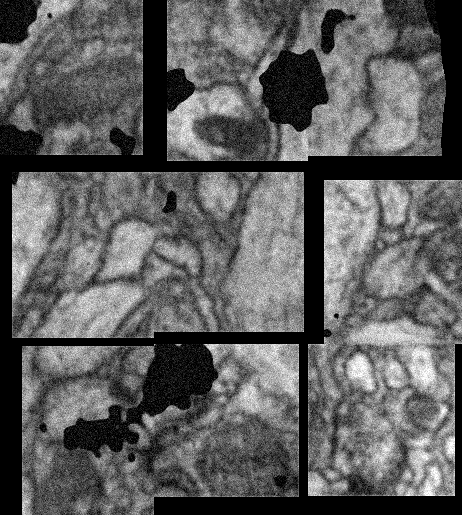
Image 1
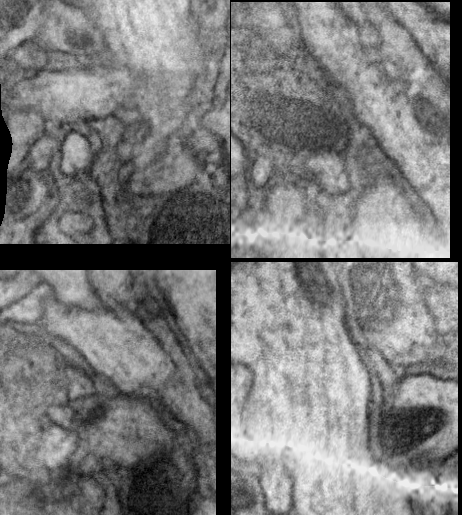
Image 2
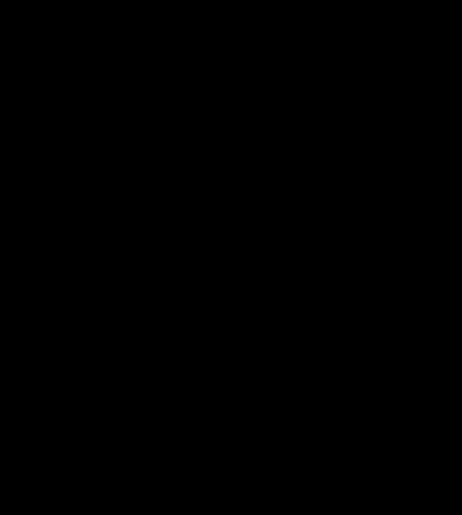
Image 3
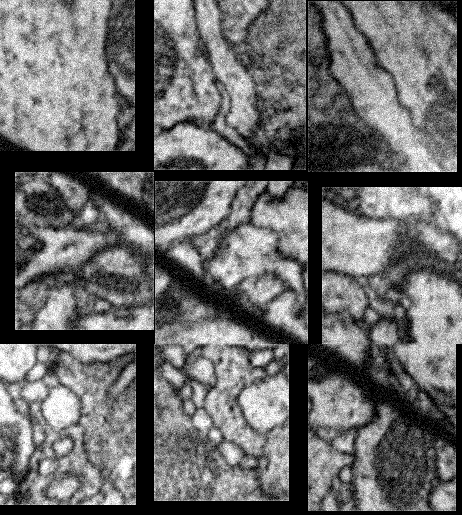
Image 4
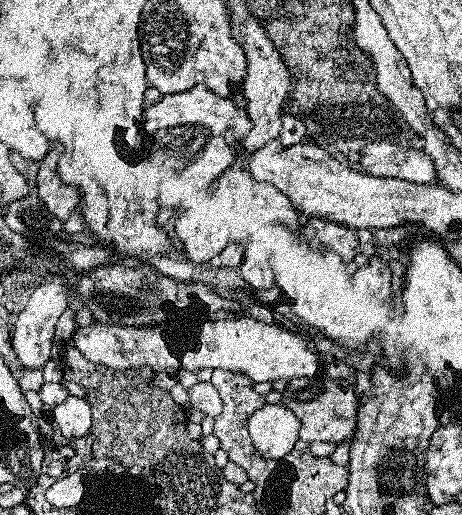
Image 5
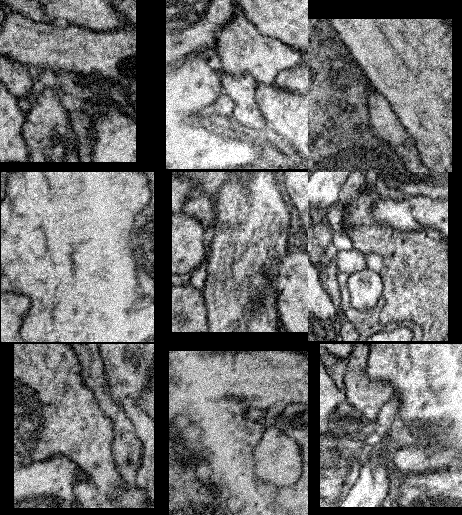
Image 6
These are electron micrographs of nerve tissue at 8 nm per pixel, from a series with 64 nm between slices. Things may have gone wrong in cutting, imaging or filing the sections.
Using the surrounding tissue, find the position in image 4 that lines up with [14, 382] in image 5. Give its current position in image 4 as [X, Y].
[0, 383]

